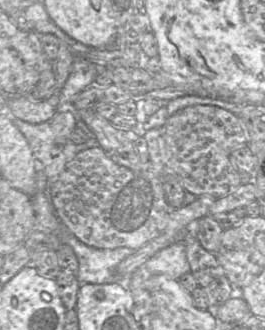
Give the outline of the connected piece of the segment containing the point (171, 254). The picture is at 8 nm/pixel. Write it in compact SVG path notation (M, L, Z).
M175 242L159 250L145 264L151 274L162 274L174 280L190 272L184 242Z

